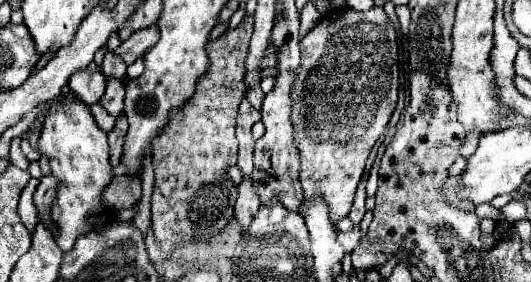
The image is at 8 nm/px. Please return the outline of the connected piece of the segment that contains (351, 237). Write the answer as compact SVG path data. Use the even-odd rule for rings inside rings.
M355 226L351 232L339 232L337 234L337 242L341 244L341 246L345 246L345 250L349 252L349 250L353 250L355 246L357 246L357 240L359 240L359 226Z

